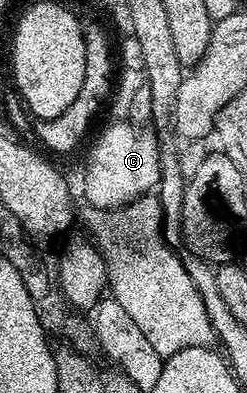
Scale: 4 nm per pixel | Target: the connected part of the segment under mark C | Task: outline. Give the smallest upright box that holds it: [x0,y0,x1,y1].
[85,121,163,209]

